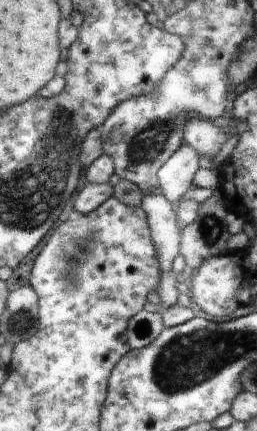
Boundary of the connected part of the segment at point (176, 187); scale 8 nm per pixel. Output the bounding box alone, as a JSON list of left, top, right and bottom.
[157,145,200,205]

